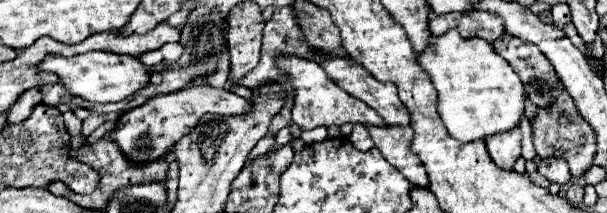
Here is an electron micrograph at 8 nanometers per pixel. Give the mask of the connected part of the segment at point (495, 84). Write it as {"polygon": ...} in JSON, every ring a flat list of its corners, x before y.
{"polygon":[[457,30,447,32,447,36,433,36,431,44,427,46,427,52,419,54,419,64,427,70,431,82,439,92,439,116,455,140,459,142,483,140,487,136,507,132,519,126,525,110,527,92,515,70,485,40,463,40]]}

